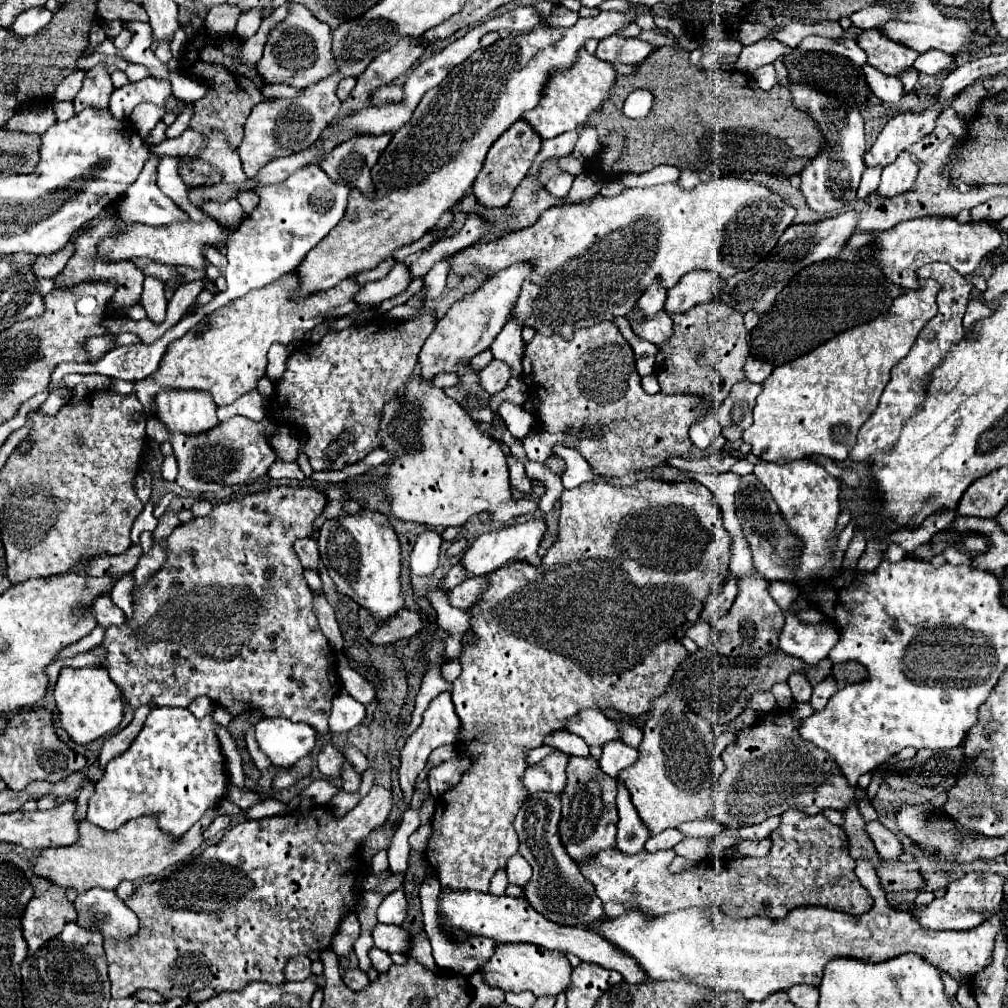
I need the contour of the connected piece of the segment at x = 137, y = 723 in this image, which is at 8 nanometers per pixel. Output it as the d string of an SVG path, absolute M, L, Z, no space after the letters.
M155 705L139 707L139 709L135 711L133 721L131 721L125 729L121 729L119 733L111 735L111 737L105 741L105 745L103 745L103 749L101 749L101 755L99 755L99 767L101 767L101 769L107 765L109 759L113 759L113 757L117 757L117 755L121 755L121 753L127 751L127 747L129 747L129 745L133 743L133 739L139 735L139 731L141 731L141 727L143 727L143 721L145 721L145 717L149 715L149 711L151 711L153 707L155 707Z

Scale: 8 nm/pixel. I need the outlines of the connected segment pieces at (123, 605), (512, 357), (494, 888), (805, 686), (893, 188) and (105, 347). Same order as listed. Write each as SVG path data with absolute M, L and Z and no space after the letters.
M132 572L124 575L114 585L110 597L112 601L127 614L127 624L133 617L131 590L134 586L134 576Z
M509 321L497 339L491 345L493 357L507 363L511 369L511 377L521 375L521 357L523 357L523 339L521 339L521 323Z
M499 869L493 875L493 879L491 879L489 893L493 893L493 895L505 895L505 887L507 887L507 873L505 873L505 869Z
M793 673L793 675L789 677L789 687L791 687L791 693L793 693L793 699L795 699L795 701L809 701L813 687L811 687L809 681L805 679L805 675Z
M905 151L897 157L897 161L893 161L893 165L887 165L883 169L877 193L883 197L893 197L903 191L909 191L913 189L917 173L919 173L917 161L909 151Z
M97 335L97 337L89 337L89 341L85 341L85 351L89 353L89 361L97 361L101 359L107 351L115 349L115 335Z

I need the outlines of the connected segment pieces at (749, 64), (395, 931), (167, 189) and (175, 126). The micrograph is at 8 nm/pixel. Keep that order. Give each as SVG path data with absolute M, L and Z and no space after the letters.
M761 39L753 45L743 47L743 51L741 51L741 55L735 63L735 69L741 71L741 73L753 73L755 69L759 69L763 65L769 65L775 59L779 59L781 55L787 55L791 51L793 49L789 49L787 45L783 45L777 39Z
M377 923L371 933L375 939L375 947L379 947L387 953L407 953L411 947L411 943L409 943L411 937L403 927Z
M161 157L159 167L157 167L157 185L193 221L203 221L205 219L205 213L189 201L189 197L187 197L189 191L187 191L187 185L181 183L181 173L179 173L177 165L179 165L179 159L177 157Z
M188 102L186 104L185 110L176 118L175 122L167 127L166 138L173 139L181 135L186 129L189 128L190 120L194 114L194 104L193 102Z

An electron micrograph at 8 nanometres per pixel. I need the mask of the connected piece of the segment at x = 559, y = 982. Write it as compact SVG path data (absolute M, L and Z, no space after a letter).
M513 943L513 945L497 945L493 957L481 965L479 973L483 975L483 981L489 987L503 989L505 993L521 993L521 991L533 991L537 997L541 995L553 995L567 991L571 981L571 965L567 957L561 951L549 951L541 949L539 945L529 943Z

